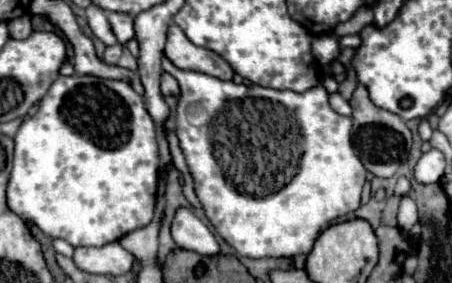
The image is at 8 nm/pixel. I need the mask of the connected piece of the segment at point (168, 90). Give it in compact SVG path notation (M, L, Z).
M162 71L162 79L160 79L160 91L162 95L178 95L178 83L172 75L168 75L166 71Z

